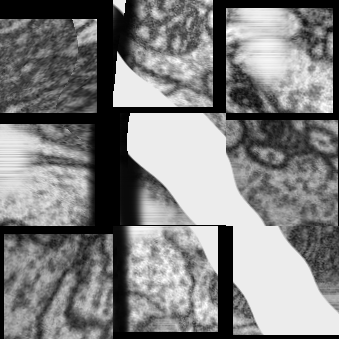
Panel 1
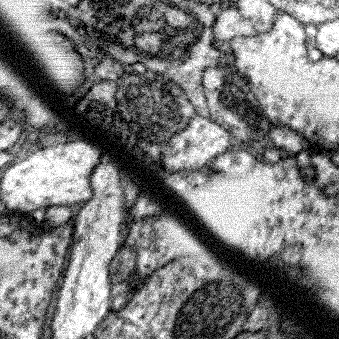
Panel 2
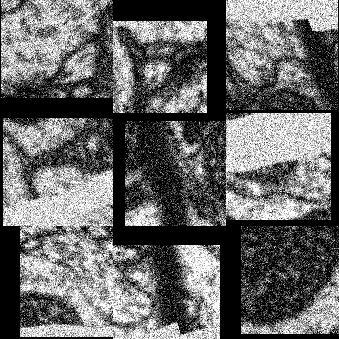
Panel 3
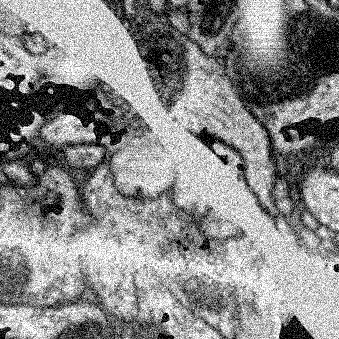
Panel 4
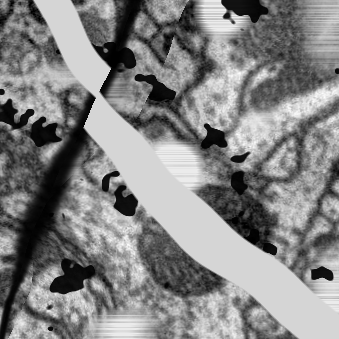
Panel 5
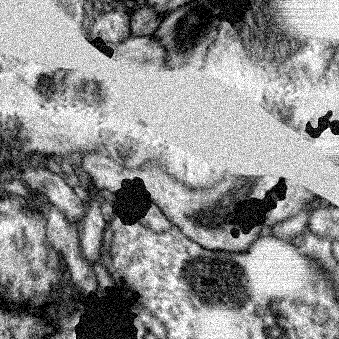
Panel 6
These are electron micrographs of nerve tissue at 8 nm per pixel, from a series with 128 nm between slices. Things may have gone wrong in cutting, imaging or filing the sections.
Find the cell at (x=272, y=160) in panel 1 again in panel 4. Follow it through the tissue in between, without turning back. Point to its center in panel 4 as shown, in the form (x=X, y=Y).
(x=82, y=157)

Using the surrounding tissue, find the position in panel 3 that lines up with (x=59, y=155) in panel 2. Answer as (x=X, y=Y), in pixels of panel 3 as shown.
(x=50, y=172)

